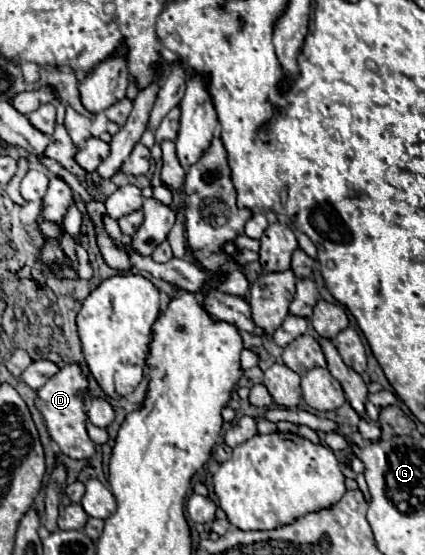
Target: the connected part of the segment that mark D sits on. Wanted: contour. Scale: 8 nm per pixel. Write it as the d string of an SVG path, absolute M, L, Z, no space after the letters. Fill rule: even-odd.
M71 363L63 367L57 377L51 377L39 391L35 399L35 407L41 413L51 439L59 445L61 453L71 457L71 459L91 459L95 455L95 445L87 435L87 415L83 411L83 401L85 401L85 389L87 389L87 379L81 373L79 365Z

